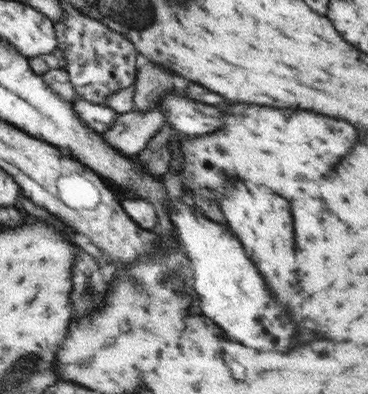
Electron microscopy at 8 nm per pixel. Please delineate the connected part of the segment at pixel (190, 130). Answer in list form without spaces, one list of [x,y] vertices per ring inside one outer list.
[[[174,90],[162,96],[160,102],[165,124],[187,137],[208,136],[222,124],[222,112],[216,106],[206,106],[188,98],[176,96]]]

